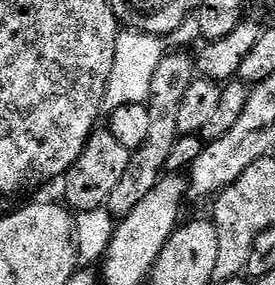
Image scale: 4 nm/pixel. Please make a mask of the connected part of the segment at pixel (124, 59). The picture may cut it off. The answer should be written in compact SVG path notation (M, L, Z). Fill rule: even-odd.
M195 17L184 19L182 25L178 25L178 29L174 29L166 38L162 35L147 35L145 31L121 30L116 36L114 63L110 69L110 79L104 90L103 110L110 112L118 109L118 105L147 104L154 69L158 67L158 61L162 61L162 57L169 54L168 42L173 43L171 45L173 48L188 49L192 42L197 42L199 39L200 30Z

